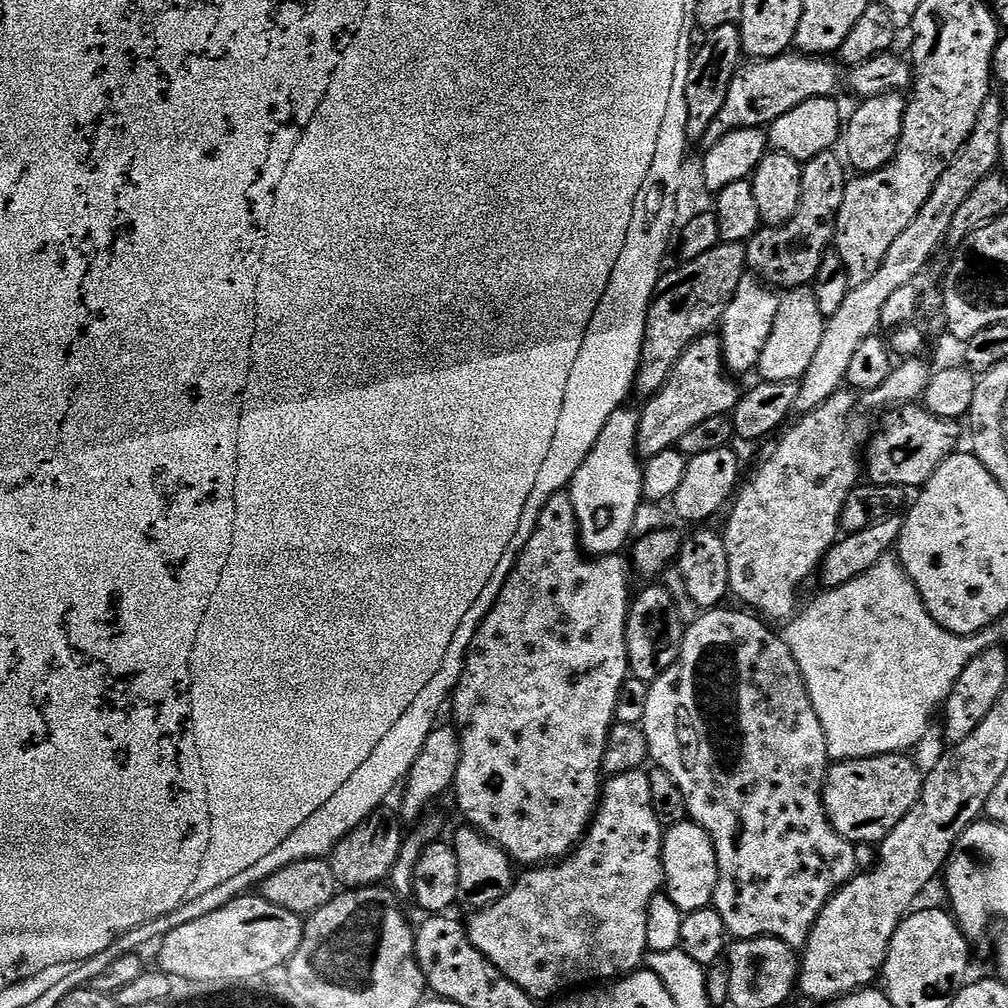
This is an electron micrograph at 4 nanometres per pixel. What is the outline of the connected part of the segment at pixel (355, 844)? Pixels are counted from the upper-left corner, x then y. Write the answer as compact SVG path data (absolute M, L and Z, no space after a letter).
M388 806L374 809L366 819L358 822L358 826L354 826L354 830L350 830L350 834L346 834L346 838L342 838L332 847L330 863L337 885L345 889L371 888L383 885L387 881L384 879L399 862L400 851L404 848L405 825L393 809L392 812Z

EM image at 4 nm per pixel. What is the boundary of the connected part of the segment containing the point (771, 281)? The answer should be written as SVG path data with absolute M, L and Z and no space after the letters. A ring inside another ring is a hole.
M835 151L823 152L806 161L802 174L802 198L794 218L777 228L761 227L747 245L747 267L773 289L809 287L819 274L823 256L833 247L836 219L842 210L842 198L850 179L849 173L844 173L845 161L836 155Z

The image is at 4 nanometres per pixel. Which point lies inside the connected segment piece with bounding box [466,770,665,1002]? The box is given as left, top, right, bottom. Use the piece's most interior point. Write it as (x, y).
(584, 922)

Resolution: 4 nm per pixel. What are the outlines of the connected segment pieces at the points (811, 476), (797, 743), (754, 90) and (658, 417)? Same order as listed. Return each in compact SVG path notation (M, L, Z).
M908 358L897 363L890 378L886 378L886 382L878 386L878 390L863 393L857 404L858 396L855 391L836 392L829 400L822 402L822 406L799 417L793 428L785 427L779 433L780 441L773 446L772 453L761 462L760 469L752 476L752 481L739 489L731 505L732 517L728 520L728 529L723 529L722 532L726 554L729 556L730 592L744 603L741 605L769 621L787 622L796 615L801 603L800 587L811 576L813 579L817 575L824 555L841 535L842 506L857 484L861 483L862 457L874 432L874 420L864 412L879 413L884 409L919 401L926 390L930 375L930 368L921 360Z
M719 606L701 611L691 621L696 628L693 628L690 623L687 625L678 658L659 678L651 681L649 688L652 689L649 690L648 701L644 704L642 729L648 739L648 754L654 761L655 767L666 770L666 774L670 774L674 782L678 782L686 798L689 817L701 824L714 842L720 881L712 904L716 913L722 918L729 937L736 940L753 940L759 936L773 936L786 942L793 950L800 950L808 943L808 935L811 934L814 922L826 906L828 899L857 875L858 848L857 845L851 844L835 832L832 829L832 823L828 821L828 815L824 809L824 778L828 775L830 767L826 734L822 730L822 722L818 722L814 702L810 702L810 694L806 690L802 670L798 662L794 662L794 654L790 654L790 646L786 646L783 635L776 633L775 636L767 628L769 625L759 615L748 610L735 612L734 609L726 607Z
M785 54L769 60L752 60L740 64L733 74L722 108L704 136L702 144L705 149L712 148L723 136L734 130L770 126L778 118L782 118L786 110L794 110L794 106L810 98L837 95L836 87L840 84L841 69L835 63L832 65L831 59L803 54L792 55Z
M705 334L698 337L676 364L671 365L668 381L660 388L660 393L644 408L644 413L638 416L638 438L636 439L637 453L645 461L654 458L654 454L662 454L662 450L670 450L679 445L680 439L687 432L694 430L694 426L706 422L706 418L718 418L727 416L736 411L736 404L740 401L742 388L735 384L724 362L724 346L720 342L719 335Z

